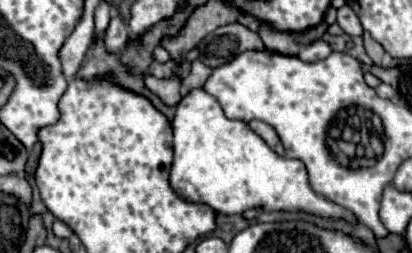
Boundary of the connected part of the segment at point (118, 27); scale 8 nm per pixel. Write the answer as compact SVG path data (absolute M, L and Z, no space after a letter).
M114 16L110 20L110 26L108 26L106 34L104 34L106 52L108 54L116 54L116 52L124 50L126 44L128 44L128 28L126 28L126 24L118 16Z

